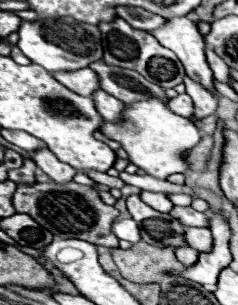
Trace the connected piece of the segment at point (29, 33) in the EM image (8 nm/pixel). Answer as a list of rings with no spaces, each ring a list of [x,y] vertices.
[[[40,18],[36,22],[22,22],[18,34],[18,48],[48,72],[72,72],[102,60],[100,30],[92,24],[82,24],[72,18]]]

